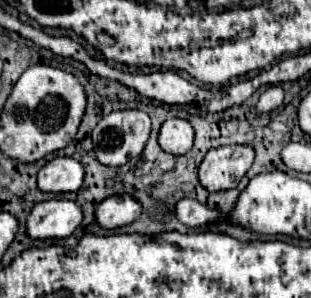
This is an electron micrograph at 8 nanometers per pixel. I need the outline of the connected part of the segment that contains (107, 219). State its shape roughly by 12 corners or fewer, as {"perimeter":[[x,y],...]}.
{"perimeter":[[130,194],[106,198],[96,208],[104,228],[132,224],[142,206]]}

